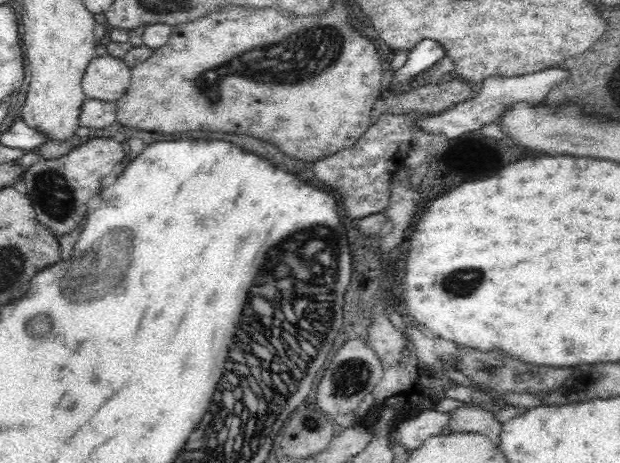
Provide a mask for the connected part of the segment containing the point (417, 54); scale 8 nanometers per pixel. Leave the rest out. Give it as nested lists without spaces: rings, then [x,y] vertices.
[[[429,39],[422,40],[411,49],[408,60],[394,74],[392,88],[398,88],[398,84],[410,80],[411,76],[420,76],[418,74],[432,66],[432,64],[439,62],[444,56],[445,50],[439,42]]]

